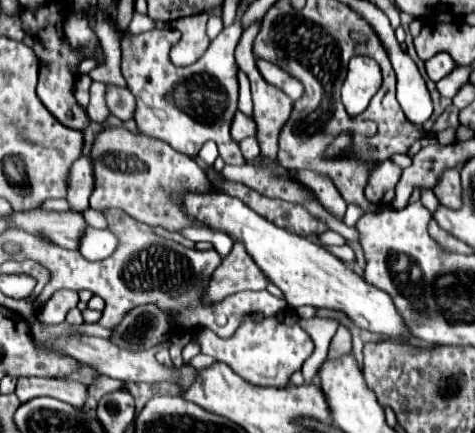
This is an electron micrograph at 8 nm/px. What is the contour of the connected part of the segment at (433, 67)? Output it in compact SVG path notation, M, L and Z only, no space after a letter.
M436 53L432 59L426 61L426 73L434 83L440 81L442 77L446 77L456 67L458 67L458 63L448 53Z

